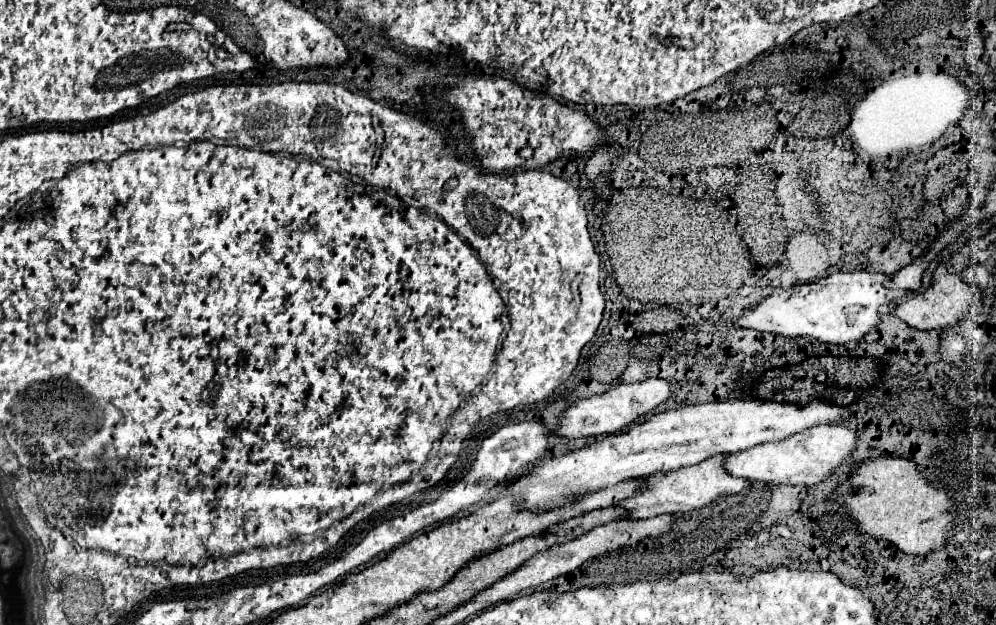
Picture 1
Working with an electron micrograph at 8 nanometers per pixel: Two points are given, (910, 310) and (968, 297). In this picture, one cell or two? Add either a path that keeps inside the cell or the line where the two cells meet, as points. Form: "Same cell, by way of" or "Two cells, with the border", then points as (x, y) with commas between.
Same cell, by way of (928, 310)

